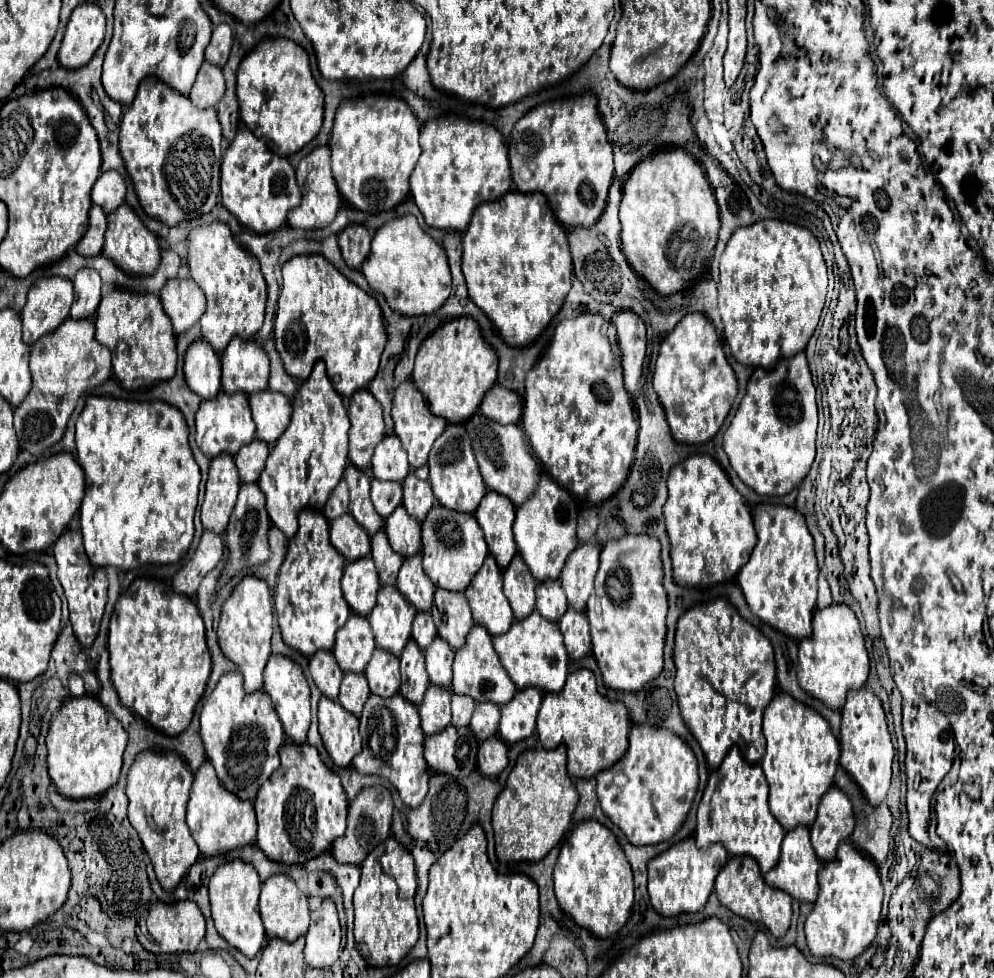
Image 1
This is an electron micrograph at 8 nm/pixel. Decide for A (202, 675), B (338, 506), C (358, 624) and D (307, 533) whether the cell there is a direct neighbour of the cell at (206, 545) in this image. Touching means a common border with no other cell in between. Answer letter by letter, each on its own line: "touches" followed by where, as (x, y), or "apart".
A: touches (180, 593)
B: apart
C: apart
D: apart

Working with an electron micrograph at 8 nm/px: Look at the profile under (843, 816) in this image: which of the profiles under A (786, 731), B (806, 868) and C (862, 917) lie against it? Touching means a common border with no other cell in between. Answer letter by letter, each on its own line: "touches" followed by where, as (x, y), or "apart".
A: touches (819, 803)
B: touches (812, 846)
C: touches (836, 852)

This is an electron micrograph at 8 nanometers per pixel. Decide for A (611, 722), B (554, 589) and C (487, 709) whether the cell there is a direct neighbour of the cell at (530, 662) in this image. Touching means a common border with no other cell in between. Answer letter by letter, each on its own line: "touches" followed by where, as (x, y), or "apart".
A: touches (561, 687)
B: touches (544, 616)
C: apart

